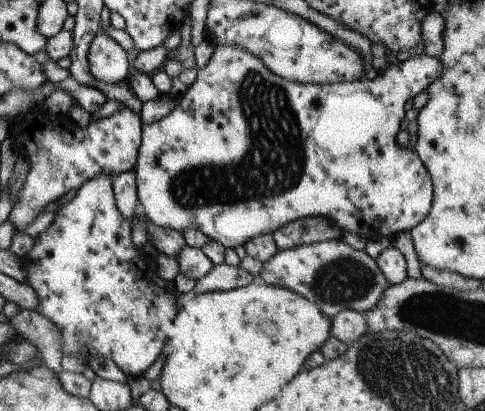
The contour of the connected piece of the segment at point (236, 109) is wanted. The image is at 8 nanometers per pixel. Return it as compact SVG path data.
M214 45L207 65L197 70L193 85L181 95L181 101L175 109L160 121L143 124L141 127L141 143L133 171L136 178L138 209L150 224L181 233L185 229L193 229L219 243L223 248L230 249L243 246L243 243L251 237L272 235L275 229L305 217L323 217L338 227L341 235L351 233L365 240L378 237L392 240L400 231L410 231L418 225L429 212L433 200L432 184L423 163L413 151L407 148L401 149L397 145L396 135L406 112L405 105L417 94L426 91L427 87L441 75L443 75L443 65L439 58L422 54L411 55L395 65L388 64L383 70L378 71L378 76L371 81L361 79L322 85L299 84L270 73L255 55L247 53L245 49L239 49L235 45Z

